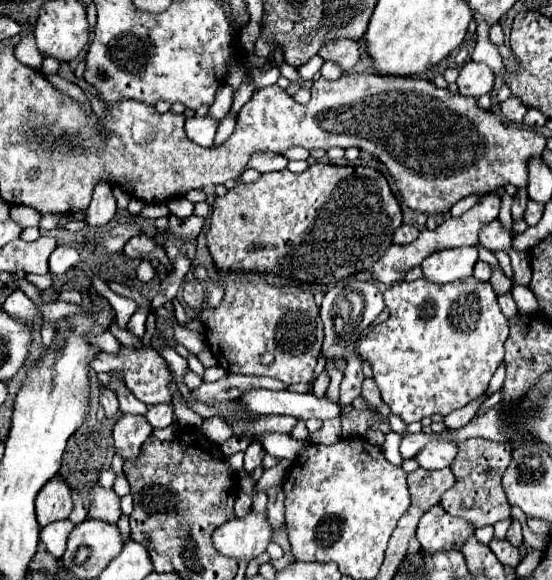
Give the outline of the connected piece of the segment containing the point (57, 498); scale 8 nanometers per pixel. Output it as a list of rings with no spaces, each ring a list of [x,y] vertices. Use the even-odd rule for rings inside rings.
[[[55,476],[51,482],[47,482],[35,500],[35,512],[39,526],[47,526],[55,520],[69,518],[73,510],[73,496],[71,488],[65,480]]]

